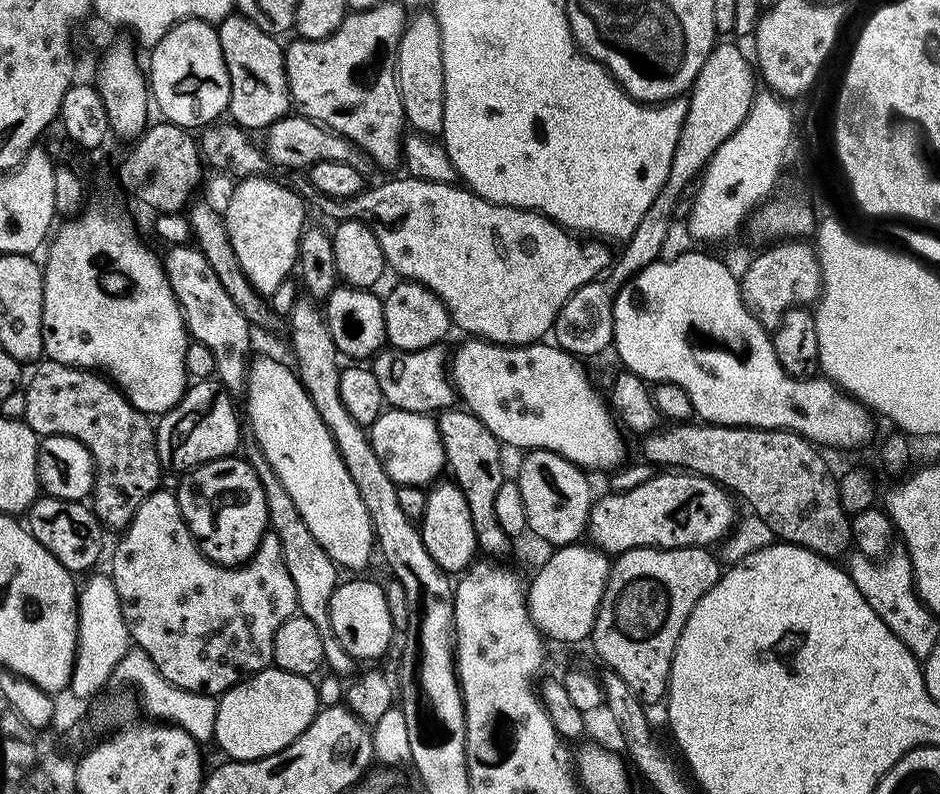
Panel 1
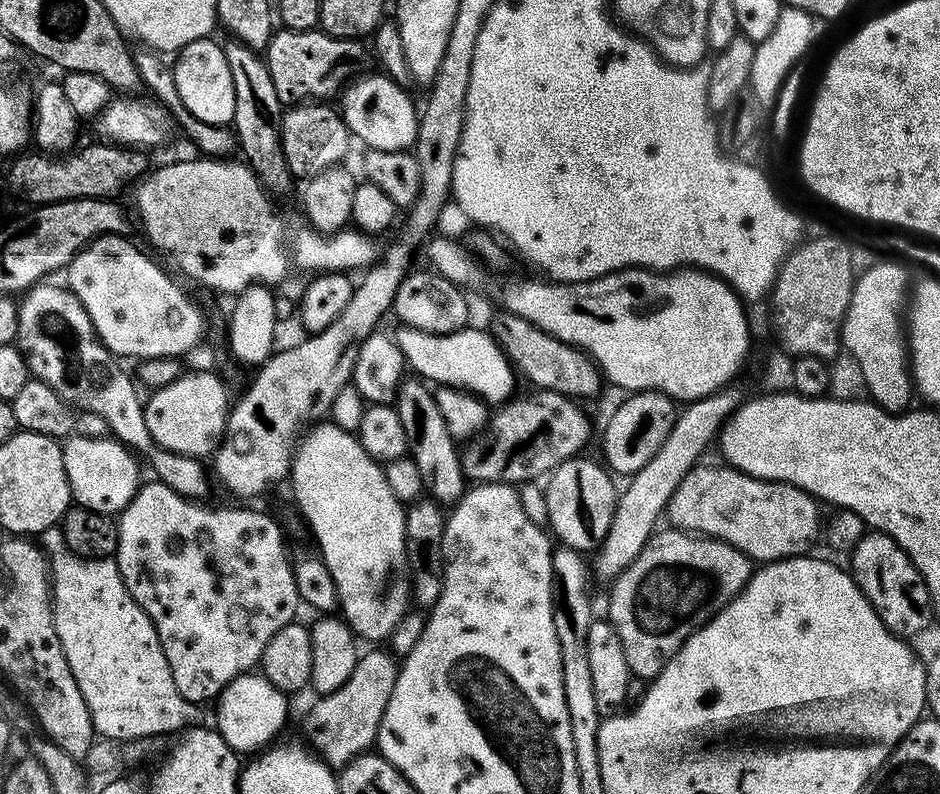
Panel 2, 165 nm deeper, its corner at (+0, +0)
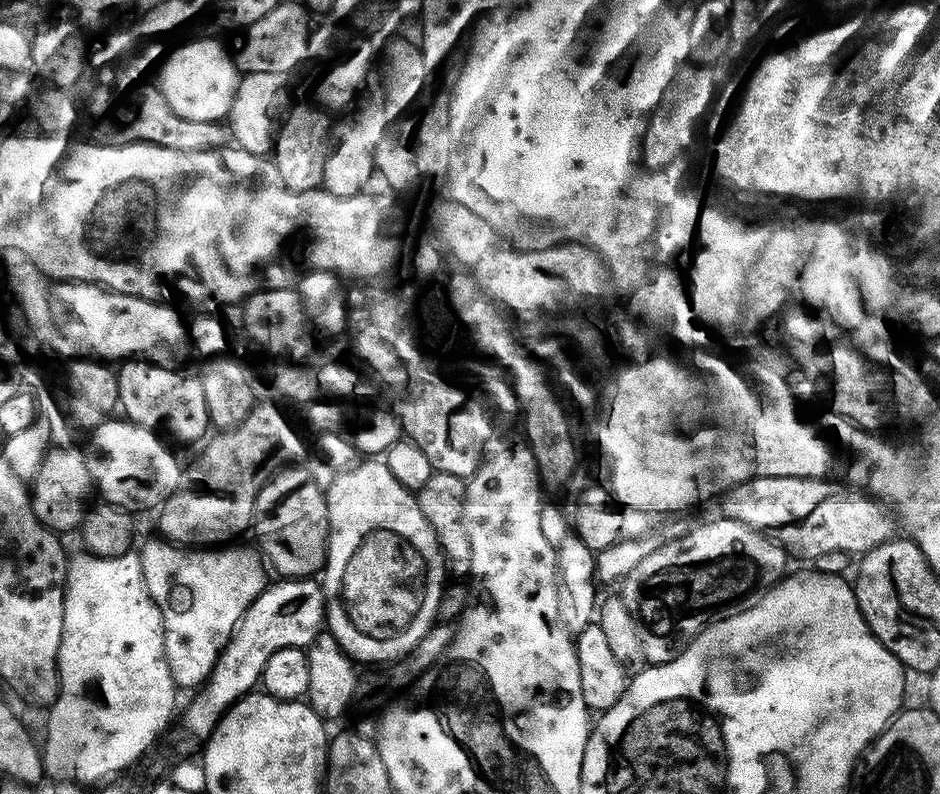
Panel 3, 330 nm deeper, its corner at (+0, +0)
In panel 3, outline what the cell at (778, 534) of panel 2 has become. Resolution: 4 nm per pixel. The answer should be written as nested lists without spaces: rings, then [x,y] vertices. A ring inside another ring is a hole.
[[[756,476],[753,480],[747,480],[741,484],[734,484],[727,492],[723,493],[724,500],[723,515],[729,520],[737,520],[746,526],[750,526],[754,530],[765,533],[775,544],[780,545],[789,557],[804,556],[809,552],[812,556],[828,556],[831,552],[856,552],[855,554],[863,554],[868,549],[884,544],[887,540],[893,539],[894,533],[897,531],[898,524],[895,519],[877,501],[869,498],[867,495],[861,494],[859,491],[853,490],[847,483],[837,482],[835,480],[811,480],[810,478],[798,478],[797,476]]]

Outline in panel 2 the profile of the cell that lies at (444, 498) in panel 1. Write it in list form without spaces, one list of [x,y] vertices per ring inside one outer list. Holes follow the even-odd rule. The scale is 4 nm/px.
[[[405,379],[396,389],[394,407],[408,439],[410,459],[425,478],[430,478],[431,499],[441,506],[455,506],[464,497],[466,477],[460,465],[457,441],[453,440],[450,430],[446,430],[446,422],[442,418],[442,410],[438,410],[433,389],[423,379]]]

